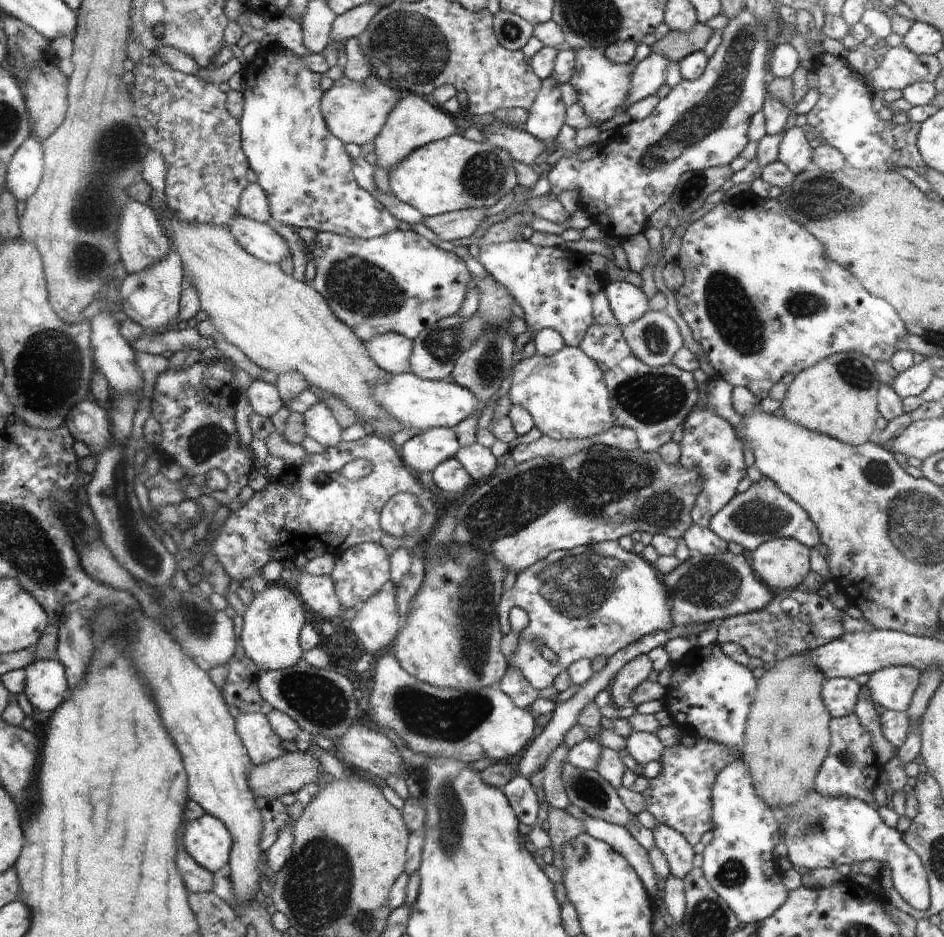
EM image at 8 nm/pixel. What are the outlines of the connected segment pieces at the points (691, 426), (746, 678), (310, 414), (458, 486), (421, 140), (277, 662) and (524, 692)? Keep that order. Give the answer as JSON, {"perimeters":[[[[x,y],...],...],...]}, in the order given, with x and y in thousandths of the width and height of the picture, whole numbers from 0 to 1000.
{"perimeters":[[[[749,409],[740,411],[739,429],[724,451],[725,465],[719,473],[719,495],[731,502],[737,499],[744,510],[744,525],[737,529],[732,546],[734,560],[742,562],[751,562],[752,555],[780,529],[783,514],[791,508],[786,470],[780,467],[780,458],[771,448],[748,435],[748,412]]],[[[760,686],[744,692],[735,689],[712,710],[714,715],[701,749],[713,772],[737,789],[748,788],[775,798],[775,805],[784,808],[790,771],[802,736],[797,715],[768,700]]],[[[337,420],[337,429],[328,433],[322,442],[323,463],[325,466],[343,474],[345,478],[361,472],[362,457],[358,454],[352,438],[345,433],[342,420]]],[[[483,488],[466,493],[458,504],[458,511],[466,523],[477,527],[485,527],[501,515],[498,506],[492,502],[492,497]]],[[[427,98],[422,111],[415,115],[415,120],[409,126],[408,136],[400,141],[400,146],[396,149],[396,162],[400,168],[399,175],[408,182],[415,181],[441,158],[484,144],[484,141],[485,137],[479,130],[475,120],[467,114],[460,115],[443,100]]],[[[298,620],[284,623],[284,628],[271,633],[265,646],[258,653],[258,670],[254,685],[258,689],[258,697],[265,702],[275,716],[292,716],[311,712],[317,708],[321,694],[318,691],[318,672],[324,664],[322,649],[316,636],[309,630],[303,630]]],[[[539,711],[526,733],[535,743],[544,749],[546,753],[560,757],[564,749],[570,745],[570,736],[566,736],[561,728],[553,721],[553,717],[547,711]]]]}

